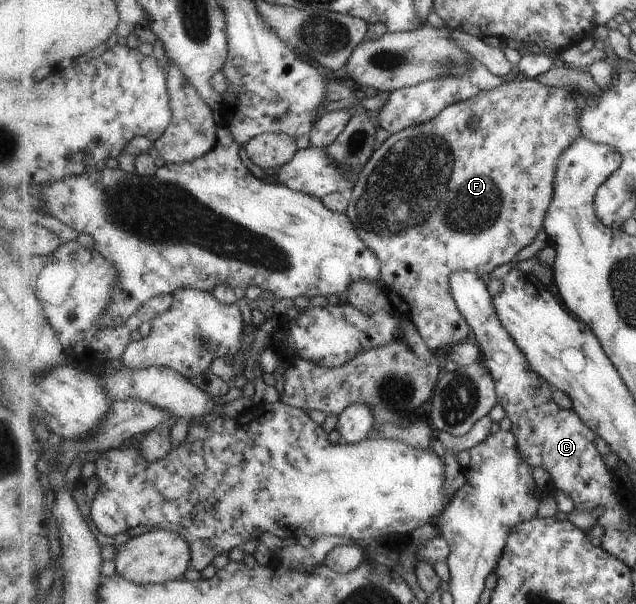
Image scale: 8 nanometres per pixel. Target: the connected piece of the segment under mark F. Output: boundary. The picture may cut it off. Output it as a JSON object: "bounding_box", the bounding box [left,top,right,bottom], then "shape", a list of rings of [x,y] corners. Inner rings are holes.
{"bounding_box":[345,78,583,352],"shape":[[[528,78],[515,82],[510,81],[498,88],[481,92],[466,102],[462,101],[449,106],[430,122],[394,133],[377,147],[368,162],[364,164],[364,168],[358,172],[354,188],[350,190],[350,204],[345,213],[352,219],[359,237],[376,252],[380,259],[382,263],[381,277],[385,282],[383,288],[391,298],[393,306],[414,324],[431,352],[441,352],[442,349],[458,345],[459,342],[470,336],[470,332],[473,332],[457,302],[449,295],[452,274],[462,270],[472,271],[486,277],[496,266],[502,266],[510,260],[515,260],[514,256],[522,248],[532,244],[536,240],[538,232],[545,228],[545,218],[555,197],[555,176],[557,175],[559,158],[565,150],[568,150],[568,147],[571,147],[583,136],[579,123],[579,112],[574,92],[570,88],[546,86],[540,84],[538,80]],[[474,117],[479,118],[479,125],[471,125]]]}

